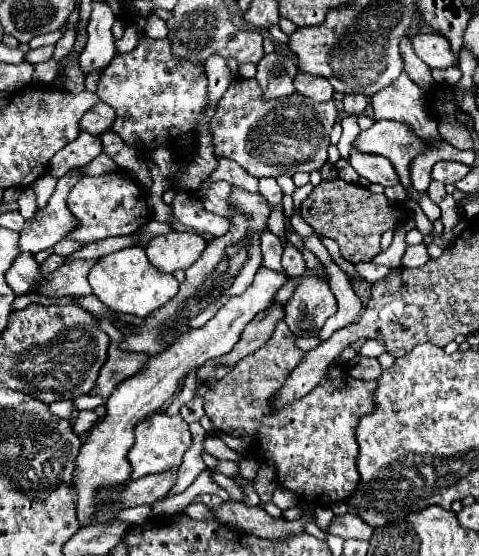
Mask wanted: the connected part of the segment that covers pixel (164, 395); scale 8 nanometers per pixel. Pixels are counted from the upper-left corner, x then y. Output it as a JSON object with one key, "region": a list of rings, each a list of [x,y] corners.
{"region":[[[260,267],[254,277],[254,283],[244,293],[228,299],[228,303],[224,303],[224,307],[216,313],[216,317],[212,317],[208,323],[204,323],[198,329],[188,331],[186,335],[180,335],[180,339],[176,339],[176,343],[170,349],[166,349],[164,353],[160,353],[156,357],[150,357],[146,361],[146,367],[142,367],[136,375],[124,379],[112,391],[110,399],[106,401],[106,417],[88,433],[88,439],[82,445],[80,455],[76,459],[74,485],[78,491],[76,507],[78,507],[80,525],[86,525],[88,517],[94,513],[94,505],[96,505],[94,493],[100,487],[120,485],[130,479],[130,463],[128,463],[126,455],[134,443],[134,425],[138,421],[146,419],[148,415],[156,413],[164,405],[164,401],[176,393],[178,383],[182,379],[186,379],[188,373],[200,369],[210,359],[226,355],[240,339],[246,323],[250,319],[254,319],[260,311],[266,311],[272,305],[276,291],[286,281],[288,281],[288,277],[284,273],[272,271],[268,267]]]}

